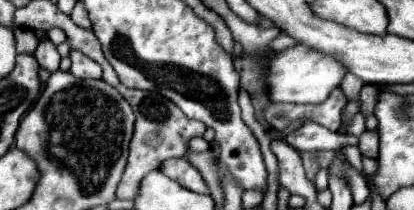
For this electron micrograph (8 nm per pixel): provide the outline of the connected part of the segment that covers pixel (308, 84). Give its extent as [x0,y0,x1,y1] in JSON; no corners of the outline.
[268,45,348,105]

